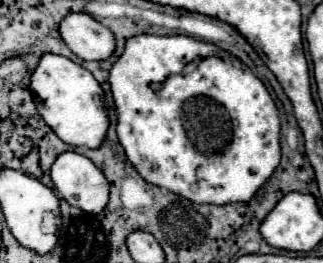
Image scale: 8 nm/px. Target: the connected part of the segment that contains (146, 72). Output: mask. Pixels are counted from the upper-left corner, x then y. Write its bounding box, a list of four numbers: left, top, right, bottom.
[109,34,281,204]

